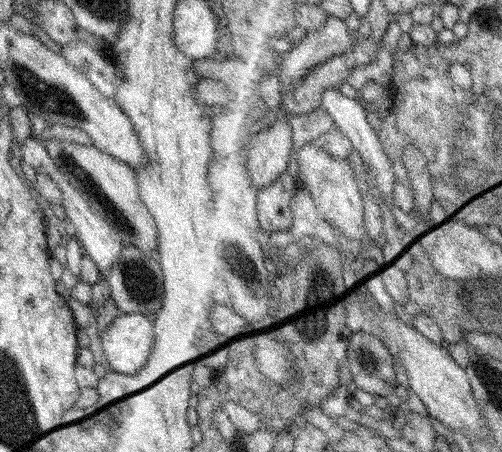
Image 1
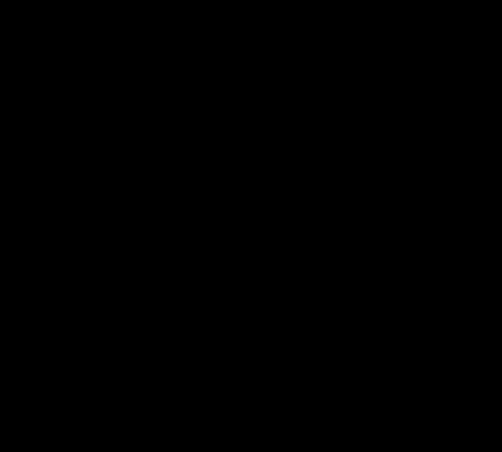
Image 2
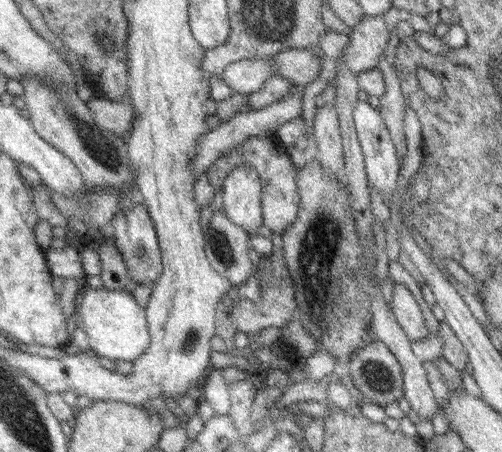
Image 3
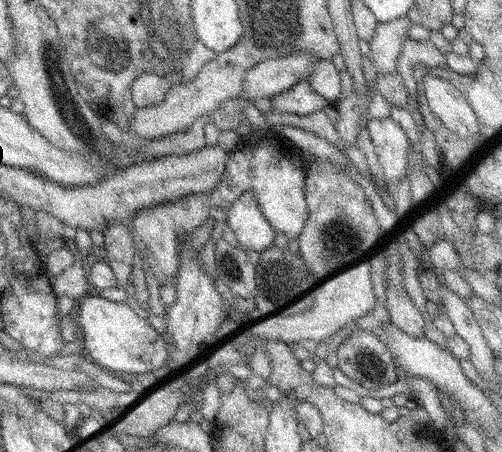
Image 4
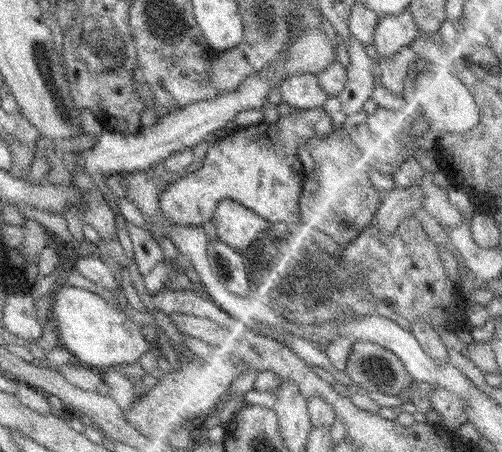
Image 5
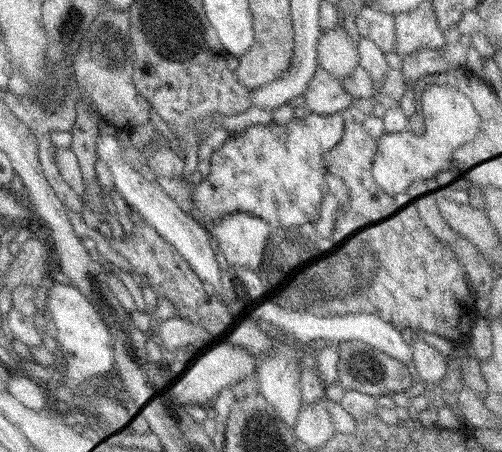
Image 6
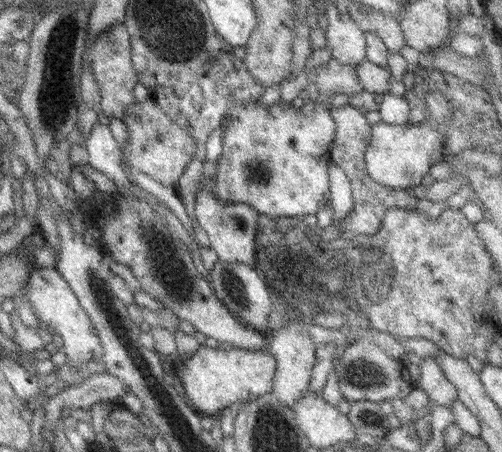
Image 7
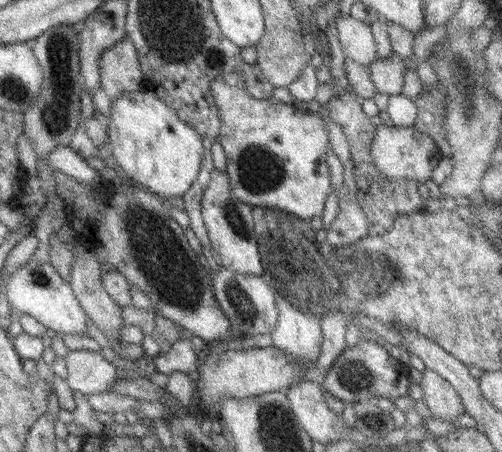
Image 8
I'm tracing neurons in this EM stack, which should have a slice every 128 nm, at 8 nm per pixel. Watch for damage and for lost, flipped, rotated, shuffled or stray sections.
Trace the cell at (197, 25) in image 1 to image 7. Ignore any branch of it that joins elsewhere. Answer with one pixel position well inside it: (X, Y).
(229, 8)

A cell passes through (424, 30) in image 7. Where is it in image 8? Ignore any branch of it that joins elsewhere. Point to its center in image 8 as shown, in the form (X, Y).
(436, 10)

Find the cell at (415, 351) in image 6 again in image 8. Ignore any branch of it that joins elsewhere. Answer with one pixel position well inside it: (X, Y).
(443, 402)

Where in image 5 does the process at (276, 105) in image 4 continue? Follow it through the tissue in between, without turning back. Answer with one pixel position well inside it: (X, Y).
(299, 92)

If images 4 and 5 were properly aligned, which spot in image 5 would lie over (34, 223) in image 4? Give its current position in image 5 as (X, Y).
(28, 221)

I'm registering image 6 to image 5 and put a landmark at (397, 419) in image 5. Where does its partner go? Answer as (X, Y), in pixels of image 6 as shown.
(390, 415)

